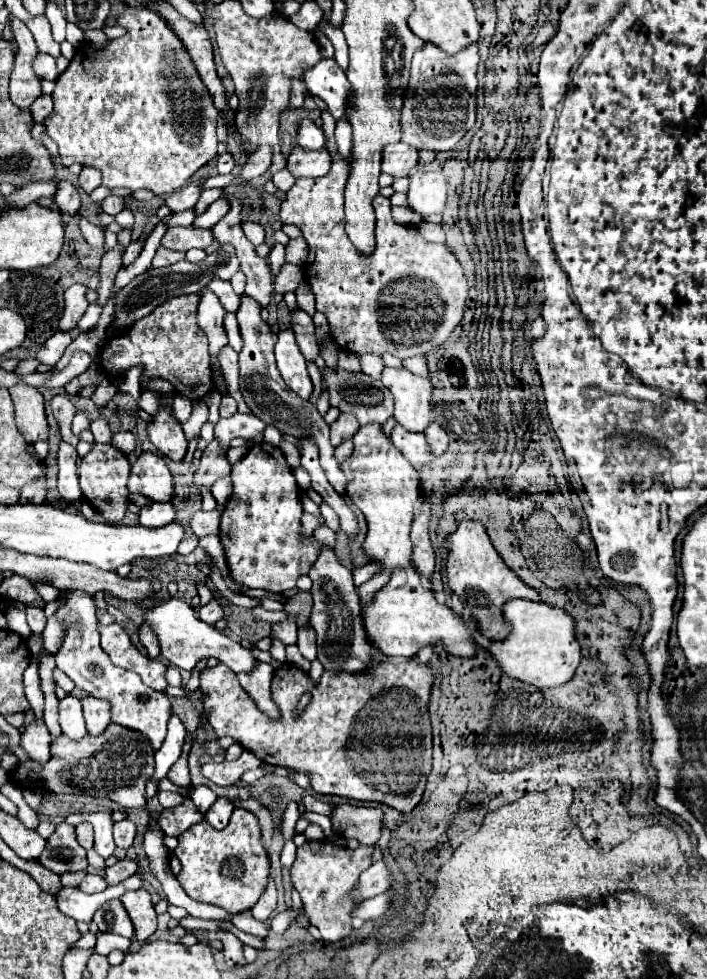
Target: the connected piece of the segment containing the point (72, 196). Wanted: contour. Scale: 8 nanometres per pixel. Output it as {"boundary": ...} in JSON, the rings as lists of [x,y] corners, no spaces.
{"boundary":[[[58,180],[58,188],[56,188],[56,196],[54,196],[56,206],[66,212],[66,214],[74,214],[80,208],[80,194],[76,190],[76,186],[68,180]]]}

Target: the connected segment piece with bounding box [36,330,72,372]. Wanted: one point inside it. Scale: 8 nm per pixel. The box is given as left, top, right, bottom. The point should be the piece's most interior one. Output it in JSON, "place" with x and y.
{"place":[54,347]}

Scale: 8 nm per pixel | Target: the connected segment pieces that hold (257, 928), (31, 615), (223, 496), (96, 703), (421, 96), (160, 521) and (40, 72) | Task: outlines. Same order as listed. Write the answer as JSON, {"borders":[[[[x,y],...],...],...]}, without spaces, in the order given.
{"borders":[[[[236,914],[236,916],[232,918],[232,922],[234,922],[236,928],[240,928],[242,932],[254,934],[254,936],[258,936],[258,938],[266,938],[266,934],[268,934],[266,926],[264,926],[262,922],[258,922],[256,918],[248,916],[248,914]]],[[[26,606],[26,616],[28,616],[28,626],[32,632],[42,632],[46,626],[46,618],[42,608],[34,608],[34,606]]],[[[224,476],[224,478],[218,478],[214,484],[212,484],[212,496],[216,498],[216,506],[218,510],[222,510],[228,502],[228,498],[232,496],[232,480],[230,476]]],[[[84,696],[80,698],[82,708],[84,708],[84,720],[86,720],[86,728],[92,736],[100,734],[112,716],[112,704],[108,700],[100,700],[100,698],[92,698],[92,696]]],[[[426,42],[416,50],[410,68],[410,82],[404,92],[404,104],[400,114],[402,142],[416,150],[452,150],[456,142],[474,126],[476,118],[476,68],[478,46],[468,44],[458,54],[444,54],[432,42]]],[[[152,502],[150,506],[142,506],[138,512],[138,524],[146,528],[156,528],[156,526],[166,526],[174,520],[174,508],[172,504],[162,504],[162,502]]],[[[38,54],[34,60],[32,60],[32,68],[34,68],[34,74],[42,80],[56,80],[58,78],[58,70],[56,70],[56,62],[50,54]]]]}

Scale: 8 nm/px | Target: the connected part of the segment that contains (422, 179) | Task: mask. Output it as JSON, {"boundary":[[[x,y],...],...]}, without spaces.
{"boundary":[[[414,170],[408,184],[408,206],[418,214],[442,212],[446,202],[446,180],[440,172],[422,172]]]}

